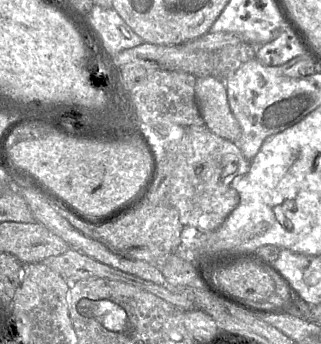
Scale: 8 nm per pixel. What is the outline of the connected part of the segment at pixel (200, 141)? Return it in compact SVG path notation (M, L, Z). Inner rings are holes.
M205 125L185 128L182 136L176 140L166 141L165 137L165 152L170 179L167 203L177 210L183 226L190 226L199 231L217 229L239 203L239 194L231 183L237 175L248 171L250 161L244 157L237 143L216 135Z

